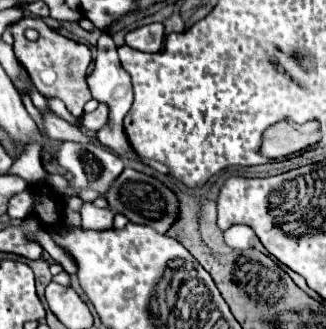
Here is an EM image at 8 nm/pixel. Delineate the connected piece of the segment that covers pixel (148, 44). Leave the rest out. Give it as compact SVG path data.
M146 24L140 28L134 28L126 34L126 44L130 44L136 50L142 52L158 52L164 44L164 34L162 34L162 24Z

